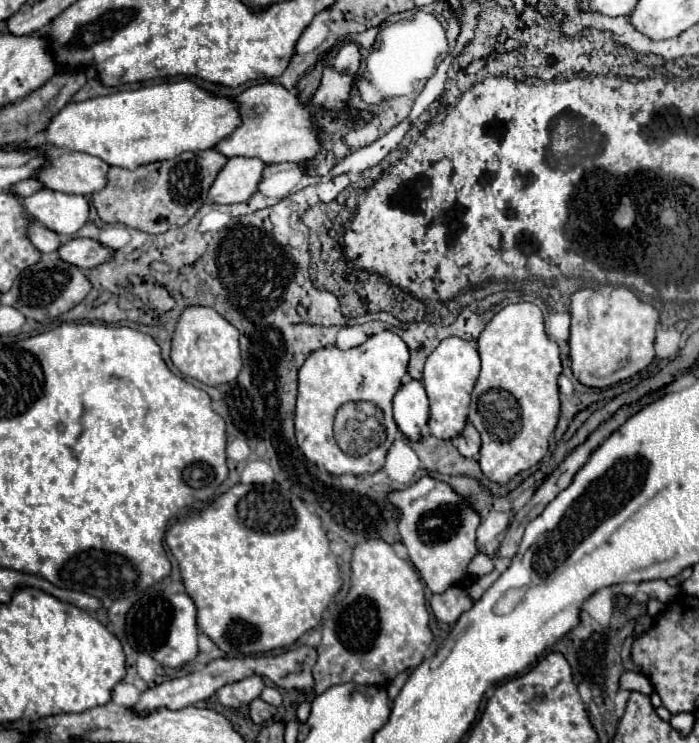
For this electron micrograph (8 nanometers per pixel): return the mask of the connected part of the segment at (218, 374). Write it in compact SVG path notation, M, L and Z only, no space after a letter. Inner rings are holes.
M187 307L181 313L173 333L171 359L183 375L197 379L205 385L215 387L229 383L237 379L239 371L243 369L239 351L239 331L211 307Z

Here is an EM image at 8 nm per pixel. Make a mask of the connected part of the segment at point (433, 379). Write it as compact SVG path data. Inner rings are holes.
M447 337L427 357L427 363L423 369L423 385L429 395L429 405L431 405L429 431L437 439L453 439L453 437L461 435L461 431L467 423L471 391L475 387L477 377L479 377L479 353L471 343L467 343L463 339Z

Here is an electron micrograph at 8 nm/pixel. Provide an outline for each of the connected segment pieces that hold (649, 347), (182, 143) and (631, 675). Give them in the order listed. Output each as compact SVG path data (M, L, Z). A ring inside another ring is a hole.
M599 287L599 289L581 289L571 297L571 369L579 383L587 387L607 387L621 379L627 379L641 369L645 369L655 359L655 331L659 325L659 313L639 301L627 287Z
M183 79L79 103L71 101L51 117L45 137L55 147L89 153L113 167L135 169L139 165L175 159L183 151L211 149L219 139L231 135L235 127L239 127L237 103L227 97L215 97Z
M627 671L627 673L623 673L623 677L621 677L621 689L639 691L639 693L645 693L645 695L653 693L653 687L651 687L649 679L643 673L639 673L639 671Z

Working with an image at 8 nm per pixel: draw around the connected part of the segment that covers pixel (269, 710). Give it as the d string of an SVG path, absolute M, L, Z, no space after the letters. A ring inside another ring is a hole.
M255 699L251 703L251 719L255 723L269 723L277 713L277 707L273 705L267 705L263 699Z

